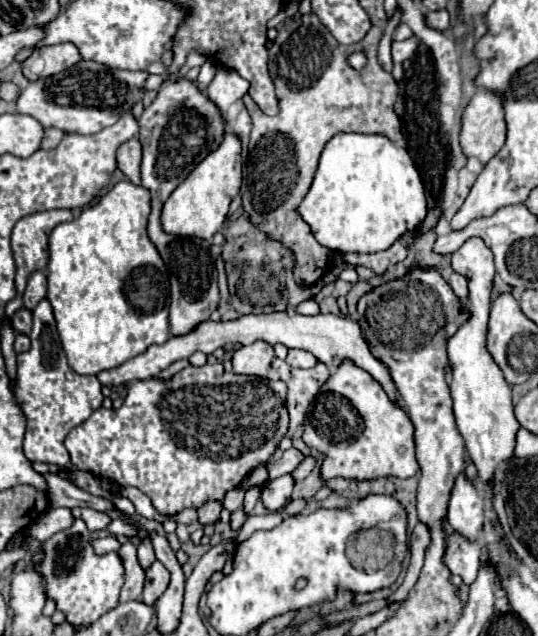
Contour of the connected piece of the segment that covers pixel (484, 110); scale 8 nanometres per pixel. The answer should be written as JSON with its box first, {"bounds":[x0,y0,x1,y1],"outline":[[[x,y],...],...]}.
{"bounds":[460,90,506,162],"outline":[[[478,90],[462,114],[460,148],[466,158],[490,162],[506,140],[502,98],[488,90]]]}

